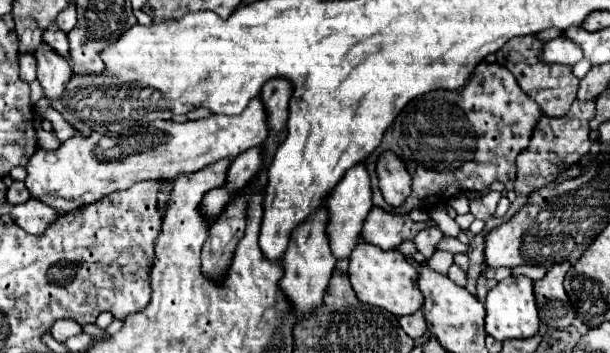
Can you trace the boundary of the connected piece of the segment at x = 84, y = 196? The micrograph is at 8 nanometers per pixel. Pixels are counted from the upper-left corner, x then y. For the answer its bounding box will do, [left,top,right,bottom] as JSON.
[25,98,269,214]

